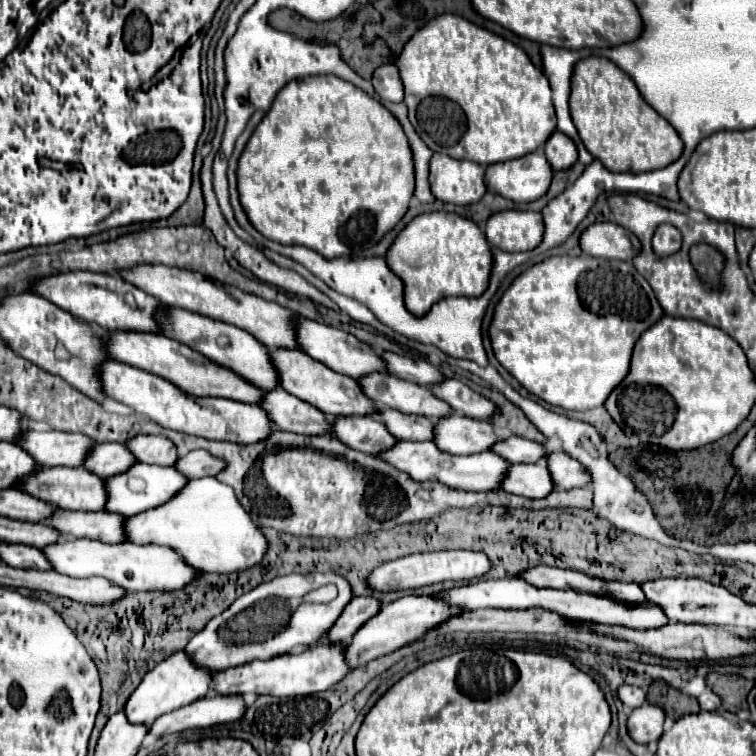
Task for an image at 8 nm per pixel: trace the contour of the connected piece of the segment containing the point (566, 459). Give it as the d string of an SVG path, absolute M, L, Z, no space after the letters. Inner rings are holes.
M564 452L546 454L546 466L554 488L570 490L588 484L588 472L584 470L584 466L580 466L580 462Z

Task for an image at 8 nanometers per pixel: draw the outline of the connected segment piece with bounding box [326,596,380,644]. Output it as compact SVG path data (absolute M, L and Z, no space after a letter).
M358 596L352 598L352 602L348 602L348 606L342 610L340 618L332 624L332 628L328 630L326 638L332 644L340 644L340 642L348 642L348 638L352 638L352 634L368 620L372 618L372 614L376 614L376 610L380 610L380 602L372 596Z

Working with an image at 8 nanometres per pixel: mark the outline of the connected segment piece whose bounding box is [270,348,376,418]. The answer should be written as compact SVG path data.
M274 348L274 350L270 350L270 362L278 372L280 386L288 394L312 404L314 408L322 410L328 418L334 418L336 414L374 414L376 412L374 402L368 402L368 398L364 398L364 394L360 394L360 386L356 386L354 378L342 376L342 374L330 370L328 366L312 360L308 354L304 354L300 350Z

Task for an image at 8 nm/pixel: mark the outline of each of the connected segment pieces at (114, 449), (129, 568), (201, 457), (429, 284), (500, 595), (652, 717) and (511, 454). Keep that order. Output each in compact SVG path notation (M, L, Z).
M104 442L90 448L82 466L100 478L108 478L112 474L122 474L134 462L136 460L132 458L132 454L128 454L128 450L124 450L124 446L120 446L118 442Z
M58 540L42 548L44 556L52 564L54 572L74 576L74 578L90 578L102 576L124 590L178 590L184 588L196 576L192 566L184 566L180 556L174 550L168 550L158 544L104 544L98 540Z
M192 450L186 456L180 456L174 464L180 474L186 478L204 478L204 476L214 476L224 468L224 462L210 456L206 450Z
M430 212L412 218L390 244L386 252L386 262L390 270L404 282L404 306L414 316L424 316L432 308L432 304L448 296L480 296L488 288L492 268L490 244L484 238L482 230L472 220L448 212Z
M506 578L506 580L480 580L468 586L456 586L450 590L442 590L434 594L442 602L448 602L448 606L460 606L462 610L476 610L476 608L508 608L508 610L528 610L528 608L542 608L556 612L564 618L574 620L586 620L586 622L608 622L608 624L620 624L628 628L656 628L668 624L668 618L664 618L664 612L658 606L646 604L628 608L620 602L604 600L600 596L576 592L576 590L552 590L552 588L536 588L524 582L522 578Z
M642 704L634 708L628 716L628 736L638 744L656 742L662 734L664 724L664 710L652 704Z
M520 436L502 438L490 450L512 464L520 464L520 462L522 464L536 464L536 462L544 460L544 452L546 452L546 448L540 446L538 442L532 442L532 440L526 440Z

